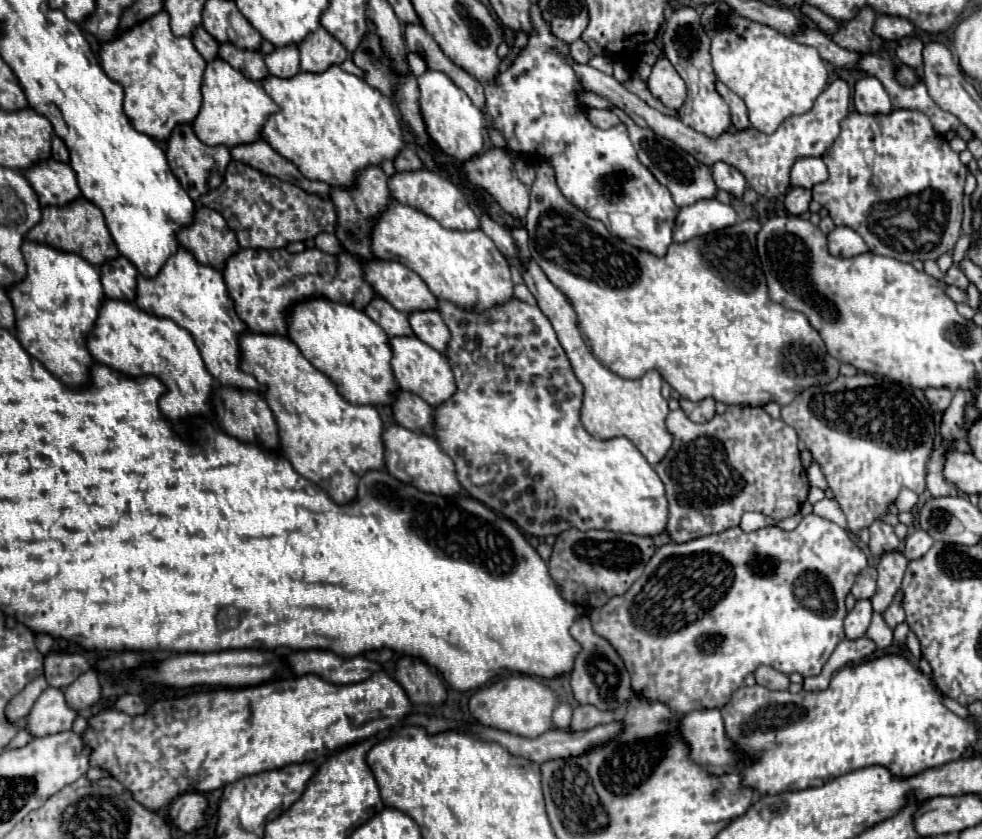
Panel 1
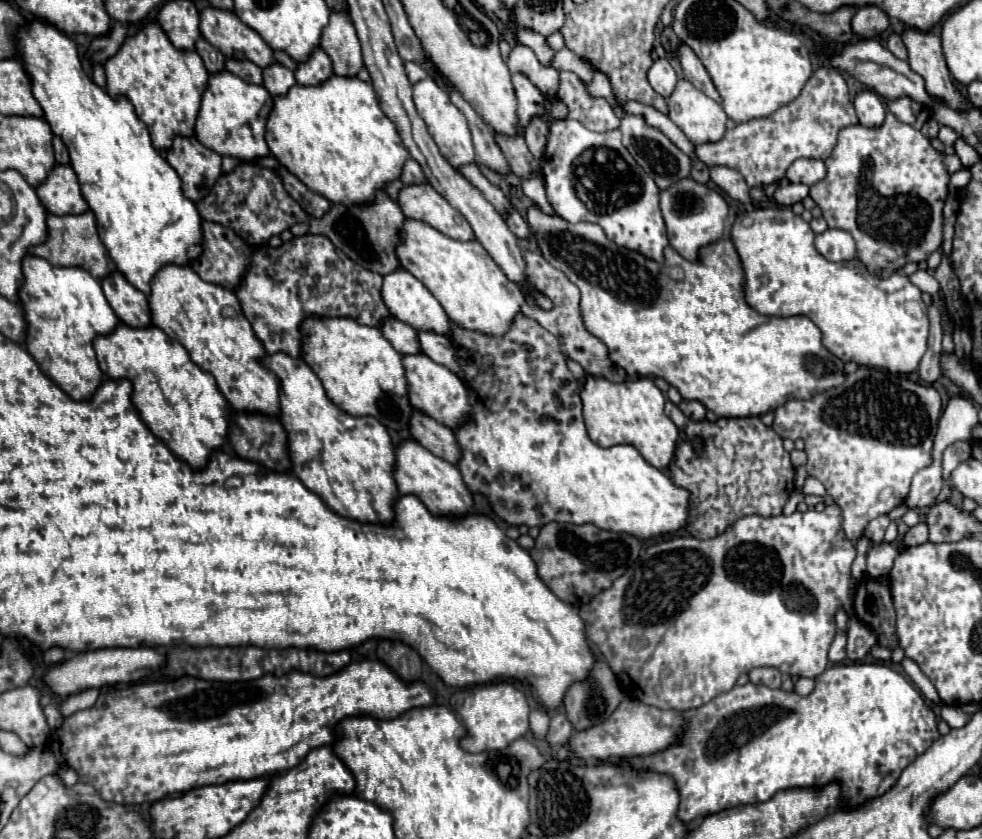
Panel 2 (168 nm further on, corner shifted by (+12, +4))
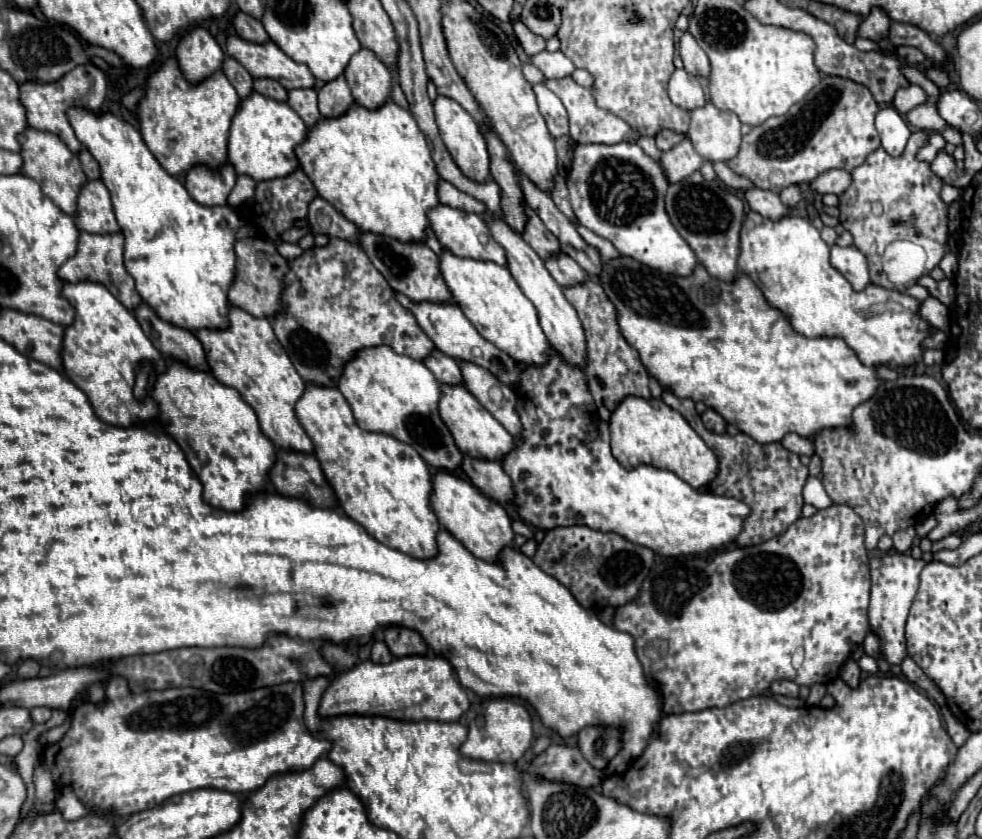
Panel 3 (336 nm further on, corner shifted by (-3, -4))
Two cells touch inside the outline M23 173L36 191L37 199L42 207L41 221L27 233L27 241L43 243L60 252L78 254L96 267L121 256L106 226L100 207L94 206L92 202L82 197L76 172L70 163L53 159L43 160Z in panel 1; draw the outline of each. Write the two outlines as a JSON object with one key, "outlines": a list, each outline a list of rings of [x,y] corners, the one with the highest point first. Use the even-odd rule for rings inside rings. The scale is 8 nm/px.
{"outlines":[[[[53,159],[43,160],[23,173],[36,191],[41,207],[64,207],[82,197],[76,172],[70,163]]],[[[84,197],[75,199],[64,207],[46,206],[41,210],[41,221],[36,223],[26,235],[31,243],[43,243],[60,252],[78,254],[92,266],[102,266],[105,262],[121,256],[110,234],[100,207],[94,206]]]]}

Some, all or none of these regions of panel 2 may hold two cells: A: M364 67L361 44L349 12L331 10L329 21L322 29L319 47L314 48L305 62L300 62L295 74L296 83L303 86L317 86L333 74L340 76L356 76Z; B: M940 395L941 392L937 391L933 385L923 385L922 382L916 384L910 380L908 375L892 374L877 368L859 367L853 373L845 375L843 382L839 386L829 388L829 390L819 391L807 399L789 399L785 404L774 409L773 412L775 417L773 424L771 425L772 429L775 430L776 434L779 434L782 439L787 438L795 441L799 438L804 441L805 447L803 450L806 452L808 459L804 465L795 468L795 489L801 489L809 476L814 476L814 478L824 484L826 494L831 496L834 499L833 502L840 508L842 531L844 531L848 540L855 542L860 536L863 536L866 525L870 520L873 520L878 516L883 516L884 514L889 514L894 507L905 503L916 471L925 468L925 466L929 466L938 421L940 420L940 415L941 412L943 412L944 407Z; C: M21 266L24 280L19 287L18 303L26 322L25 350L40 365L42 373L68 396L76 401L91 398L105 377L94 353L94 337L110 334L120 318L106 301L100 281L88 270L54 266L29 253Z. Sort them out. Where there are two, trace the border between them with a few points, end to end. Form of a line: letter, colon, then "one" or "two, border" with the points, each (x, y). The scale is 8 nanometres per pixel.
A: two, border (319, 47), (329, 57), (333, 73)
B: one
C: one

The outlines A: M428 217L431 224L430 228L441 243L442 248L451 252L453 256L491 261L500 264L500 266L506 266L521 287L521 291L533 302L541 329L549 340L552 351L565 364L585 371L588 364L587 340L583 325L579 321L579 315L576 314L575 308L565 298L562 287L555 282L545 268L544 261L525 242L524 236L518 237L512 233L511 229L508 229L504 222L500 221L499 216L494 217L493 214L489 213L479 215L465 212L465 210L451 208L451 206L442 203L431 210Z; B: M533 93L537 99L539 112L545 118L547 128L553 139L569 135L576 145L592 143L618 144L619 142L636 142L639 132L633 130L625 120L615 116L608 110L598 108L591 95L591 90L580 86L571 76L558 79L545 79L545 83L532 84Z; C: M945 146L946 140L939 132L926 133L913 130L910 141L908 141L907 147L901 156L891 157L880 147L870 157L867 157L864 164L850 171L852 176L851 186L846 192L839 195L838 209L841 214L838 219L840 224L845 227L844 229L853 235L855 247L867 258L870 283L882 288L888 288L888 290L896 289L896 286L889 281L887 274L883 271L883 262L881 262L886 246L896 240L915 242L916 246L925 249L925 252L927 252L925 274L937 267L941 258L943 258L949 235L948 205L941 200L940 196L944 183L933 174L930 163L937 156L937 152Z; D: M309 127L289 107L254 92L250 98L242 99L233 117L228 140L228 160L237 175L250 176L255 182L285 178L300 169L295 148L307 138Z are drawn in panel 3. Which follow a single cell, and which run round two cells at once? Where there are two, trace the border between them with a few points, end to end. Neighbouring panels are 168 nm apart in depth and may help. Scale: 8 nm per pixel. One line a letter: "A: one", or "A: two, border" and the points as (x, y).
A: two, border (483, 215), (482, 217), (488, 223), (492, 237), (505, 252), (506, 266)
B: two, border (545, 83), (560, 100), (566, 112), (568, 134)
C: two, border (926, 133), (924, 140), (916, 150), (915, 156), (920, 161), (927, 161), (929, 163)
D: one

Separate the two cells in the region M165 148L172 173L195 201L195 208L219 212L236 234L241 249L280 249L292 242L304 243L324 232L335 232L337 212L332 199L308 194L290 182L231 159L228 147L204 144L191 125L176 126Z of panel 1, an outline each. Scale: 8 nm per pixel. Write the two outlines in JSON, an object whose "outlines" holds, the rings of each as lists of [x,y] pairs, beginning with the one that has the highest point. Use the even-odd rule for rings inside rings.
{"outlines":[[[[178,125],[172,131],[166,145],[166,156],[172,173],[193,201],[216,190],[224,182],[225,170],[231,161],[230,149],[226,146],[208,146],[198,139],[191,125]]],[[[231,159],[225,170],[224,182],[200,196],[195,208],[211,208],[219,212],[228,228],[237,236],[241,249],[280,249],[292,242],[305,242],[316,235],[336,228],[337,212],[332,199],[308,194],[290,182],[269,176],[236,160]]]]}

